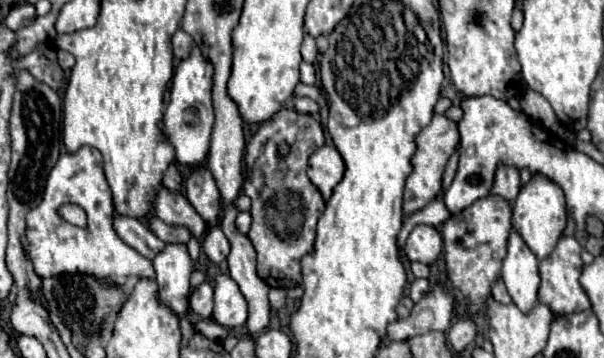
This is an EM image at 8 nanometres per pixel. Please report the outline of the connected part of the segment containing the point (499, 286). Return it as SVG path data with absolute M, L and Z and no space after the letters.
M495 280L495 282L491 284L491 296L493 296L497 302L511 302L511 298L509 298L509 294L507 294L507 290L505 290L503 280Z

